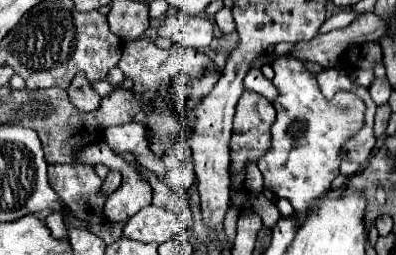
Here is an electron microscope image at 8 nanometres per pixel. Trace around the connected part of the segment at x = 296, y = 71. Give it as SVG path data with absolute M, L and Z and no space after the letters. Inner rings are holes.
M291 55L275 59L273 71L273 85L279 93L271 103L277 117L271 125L271 149L259 157L257 167L263 175L263 185L273 191L277 199L287 199L295 211L307 213L339 175L341 147L363 127L365 103L351 93L351 111L341 111L339 105L329 103L321 95L317 79L311 77L305 63L291 59Z

